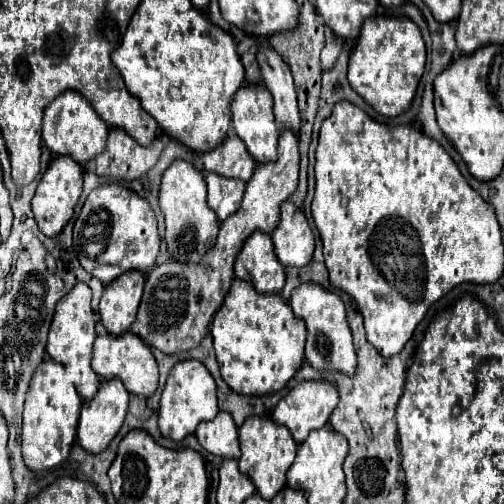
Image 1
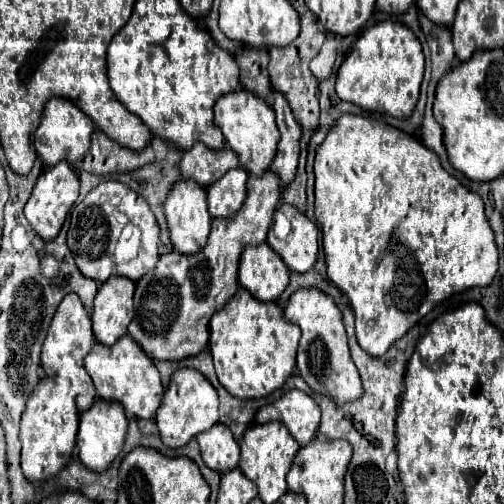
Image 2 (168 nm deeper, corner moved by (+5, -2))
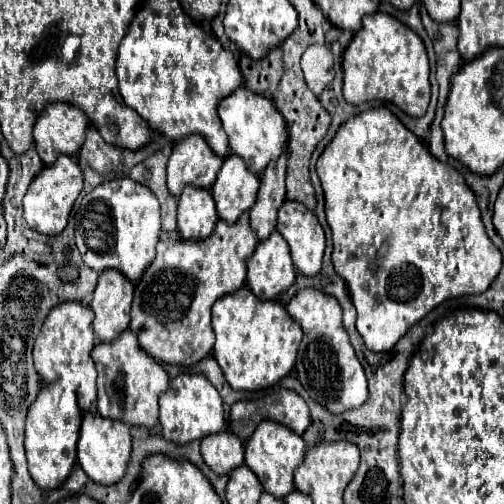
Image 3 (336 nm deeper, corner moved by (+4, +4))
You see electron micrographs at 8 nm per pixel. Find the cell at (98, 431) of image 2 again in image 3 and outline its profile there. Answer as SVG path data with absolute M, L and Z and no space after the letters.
M86 412L78 438L78 462L82 470L98 484L114 484L126 472L126 464L130 460L130 440L132 436L128 424L102 418L98 412Z

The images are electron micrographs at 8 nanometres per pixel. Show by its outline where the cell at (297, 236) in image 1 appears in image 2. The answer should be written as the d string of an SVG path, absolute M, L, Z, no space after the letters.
M281 204L279 208L291 222L291 232L285 240L279 240L273 232L269 232L269 246L283 258L283 262L293 272L307 272L313 268L319 250L319 230L317 226L295 206Z

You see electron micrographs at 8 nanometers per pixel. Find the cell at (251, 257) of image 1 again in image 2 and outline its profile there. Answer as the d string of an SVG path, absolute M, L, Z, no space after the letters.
M267 242L247 246L241 254L239 284L261 302L271 302L287 288L289 268Z

